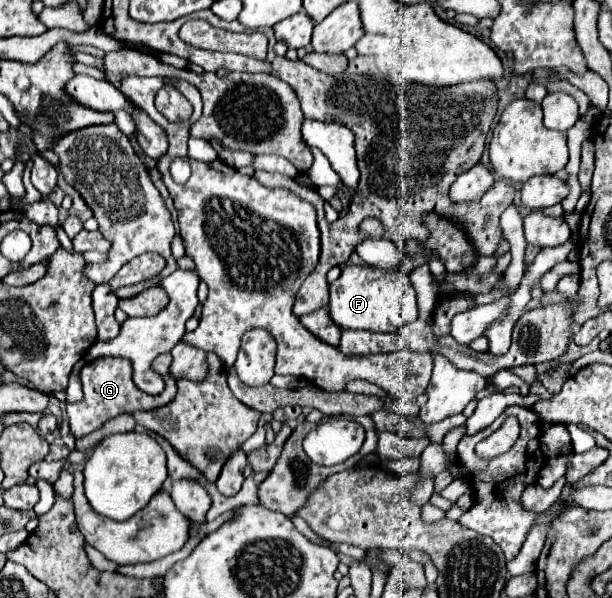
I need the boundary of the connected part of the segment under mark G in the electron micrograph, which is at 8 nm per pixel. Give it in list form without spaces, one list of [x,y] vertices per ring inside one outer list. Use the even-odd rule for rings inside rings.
[[[100,358],[100,360],[92,360],[90,364],[86,364],[80,372],[82,376],[82,386],[84,386],[84,400],[78,404],[68,404],[68,420],[70,420],[70,430],[74,434],[74,438],[82,438],[94,430],[98,430],[104,422],[108,422],[110,418],[116,418],[118,414],[124,412],[136,412],[136,410],[152,410],[152,408],[160,408],[168,402],[172,402],[172,398],[176,396],[176,380],[168,374],[166,370],[166,380],[164,380],[164,390],[156,396],[150,396],[142,390],[136,388],[136,384],[132,382],[132,364],[124,358]]]

